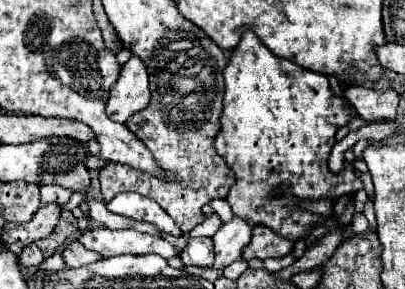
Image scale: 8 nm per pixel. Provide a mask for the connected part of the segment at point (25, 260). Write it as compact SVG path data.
M35 243L29 245L29 247L25 247L25 249L21 251L21 255L19 255L19 263L25 265L25 267L37 267L37 265L41 265L43 259L45 259L45 257L43 257L43 253L39 251L39 247L37 247Z

